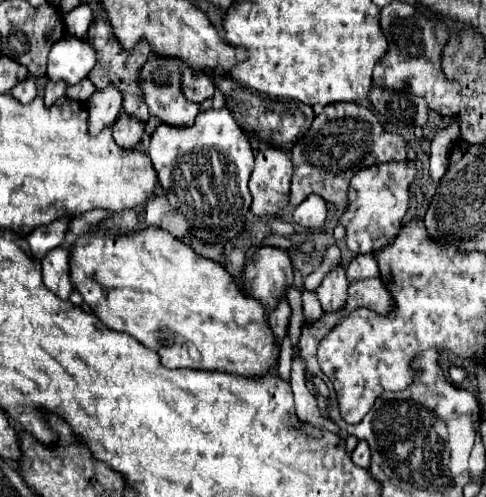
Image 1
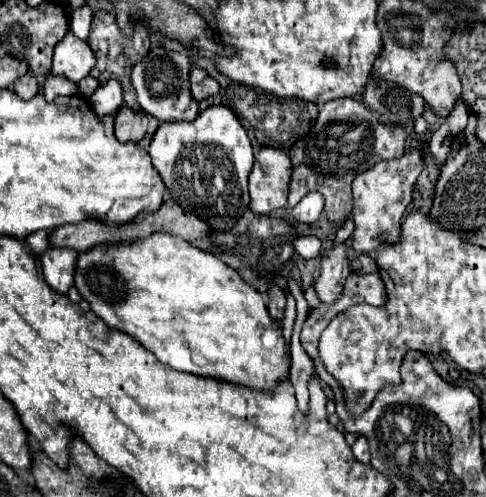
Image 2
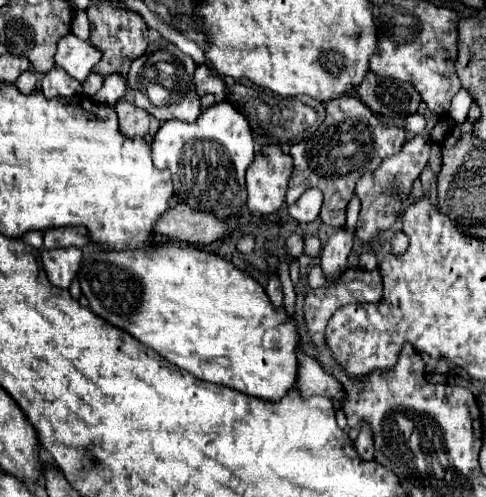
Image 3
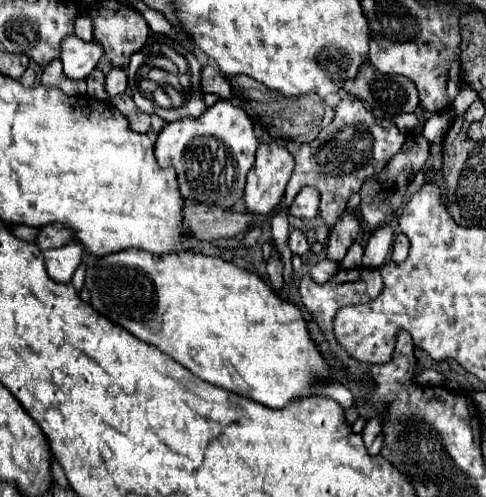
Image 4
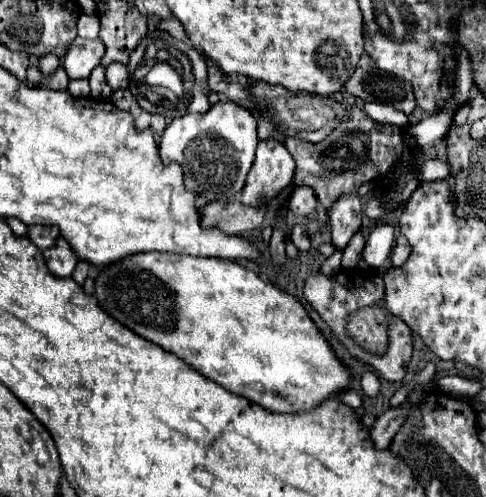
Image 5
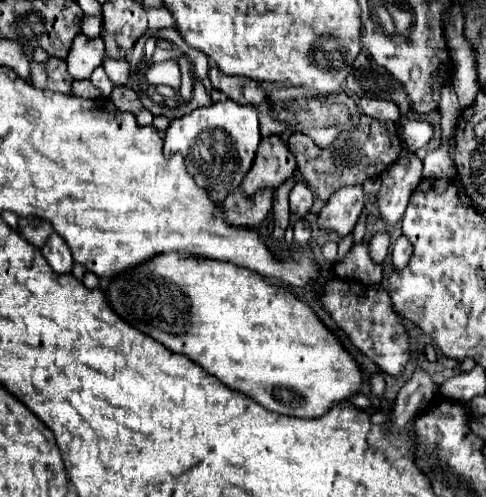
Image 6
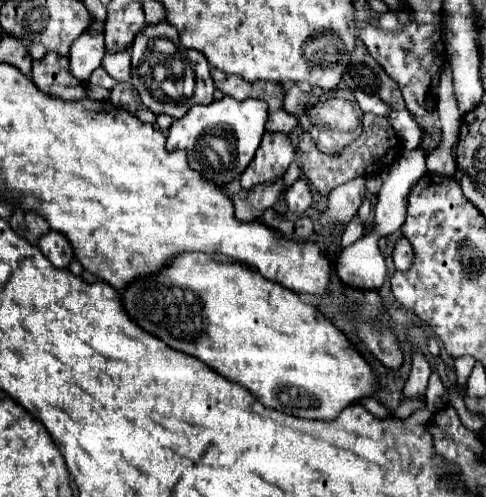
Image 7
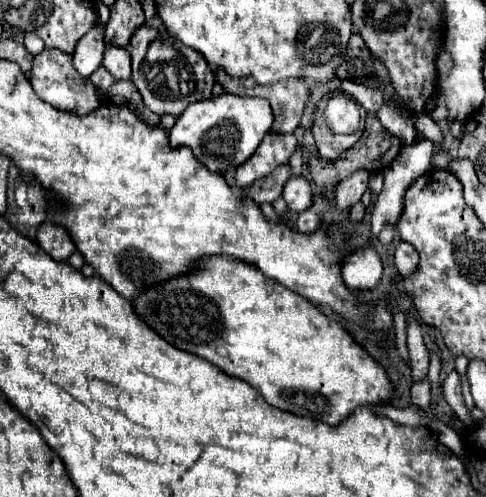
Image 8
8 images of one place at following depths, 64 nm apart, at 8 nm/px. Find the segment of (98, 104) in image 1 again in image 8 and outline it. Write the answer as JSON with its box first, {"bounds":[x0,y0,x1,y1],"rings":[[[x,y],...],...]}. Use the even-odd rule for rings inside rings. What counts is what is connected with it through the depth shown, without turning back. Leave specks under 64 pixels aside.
{"bounds":[102,48,130,80],"rings":[[[108,48],[104,52],[102,66],[116,78],[128,80],[130,78],[130,54],[124,48]]]}

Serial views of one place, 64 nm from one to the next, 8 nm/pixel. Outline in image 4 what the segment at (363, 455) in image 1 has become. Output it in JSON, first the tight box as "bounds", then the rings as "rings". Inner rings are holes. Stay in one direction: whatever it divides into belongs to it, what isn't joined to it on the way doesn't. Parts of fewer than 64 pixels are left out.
{"bounds":[362,418,380,456],"rings":[[[370,418],[362,430],[362,440],[370,456],[376,456],[380,452],[380,420]]]}

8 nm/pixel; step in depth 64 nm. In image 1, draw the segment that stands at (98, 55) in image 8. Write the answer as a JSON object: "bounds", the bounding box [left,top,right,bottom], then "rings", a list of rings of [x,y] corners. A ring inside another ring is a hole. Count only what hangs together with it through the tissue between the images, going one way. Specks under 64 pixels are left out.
{"bounds":[46,34,94,84],"rings":[[[66,34],[50,48],[46,78],[52,82],[64,80],[66,84],[78,84],[88,76],[94,64],[94,48],[88,42]]]}

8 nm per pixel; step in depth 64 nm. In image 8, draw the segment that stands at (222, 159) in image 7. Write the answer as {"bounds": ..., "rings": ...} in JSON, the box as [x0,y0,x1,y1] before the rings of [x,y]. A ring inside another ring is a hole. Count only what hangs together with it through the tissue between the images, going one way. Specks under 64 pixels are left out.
{"bounds":[168,94,274,176],"rings":[[[224,94],[212,100],[202,100],[200,104],[190,104],[170,128],[168,138],[172,148],[192,148],[198,162],[202,162],[210,172],[224,176],[228,170],[238,168],[256,152],[264,134],[270,132],[272,122],[274,114],[268,100]]]}

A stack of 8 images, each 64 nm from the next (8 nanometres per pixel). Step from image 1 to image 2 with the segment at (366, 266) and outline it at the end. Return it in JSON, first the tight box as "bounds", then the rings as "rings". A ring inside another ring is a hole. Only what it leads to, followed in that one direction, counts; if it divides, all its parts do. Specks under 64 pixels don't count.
{"bounds":[352,254,378,274],"rings":[[[360,254],[356,260],[352,260],[352,270],[356,274],[372,274],[378,272],[378,266],[370,254]]]}

